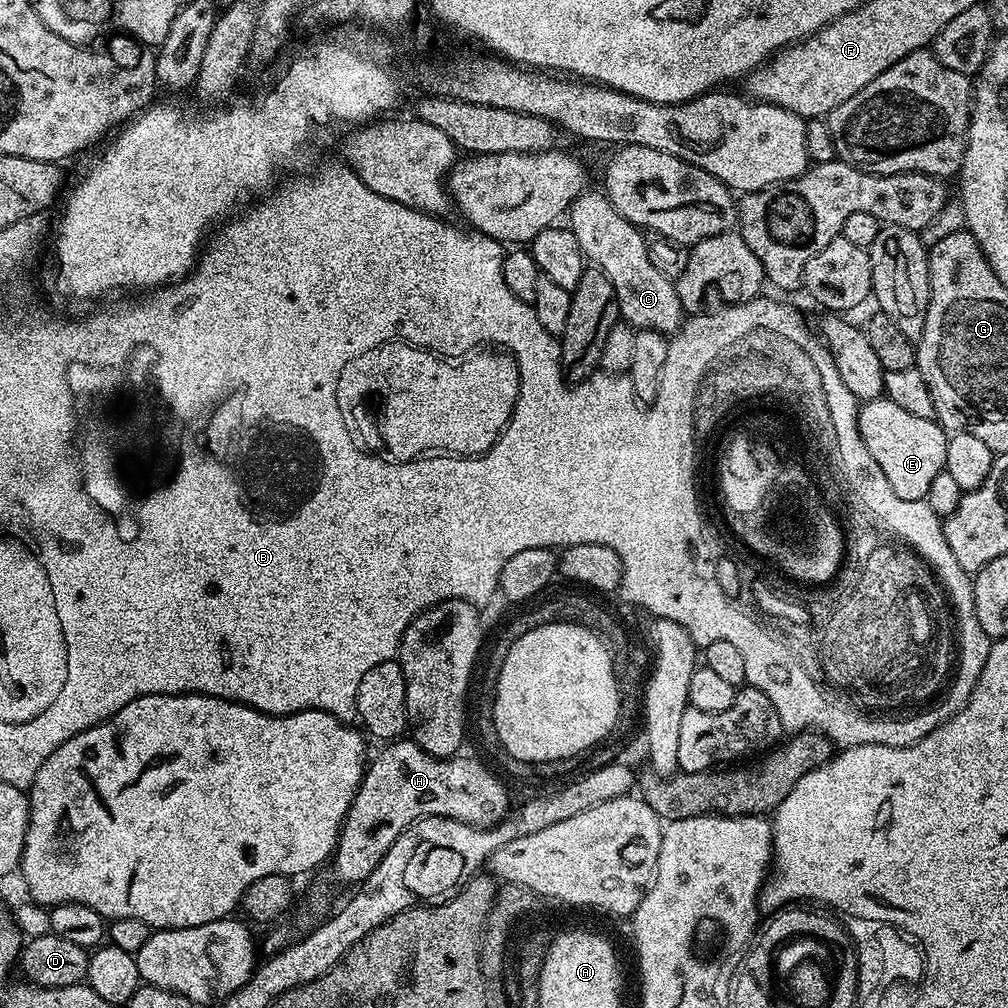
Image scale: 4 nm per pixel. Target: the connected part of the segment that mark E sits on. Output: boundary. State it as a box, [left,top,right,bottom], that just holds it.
[858,398,949,501]

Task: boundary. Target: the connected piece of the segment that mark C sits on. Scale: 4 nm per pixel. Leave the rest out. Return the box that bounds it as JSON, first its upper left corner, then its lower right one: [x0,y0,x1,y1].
[566,190,686,334]

